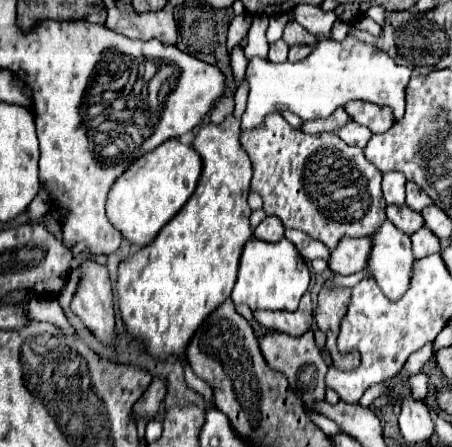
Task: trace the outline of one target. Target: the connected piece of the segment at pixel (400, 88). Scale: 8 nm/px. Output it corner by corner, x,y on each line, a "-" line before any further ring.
348,36
342,42
320,40
312,54
300,62
274,64
270,60
252,58
246,70
250,84
248,110
241,117
241,130
248,131
262,124
264,116
288,108
302,120
328,118
336,108
350,100
364,100
376,106
392,108
396,120
404,116
404,88
410,80
410,70
394,64
380,48

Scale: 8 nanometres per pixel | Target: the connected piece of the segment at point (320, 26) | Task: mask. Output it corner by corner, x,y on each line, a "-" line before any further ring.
310,4
294,6
292,16
310,34
314,34
314,36
320,34
326,38
330,38
330,28
332,28
334,20
338,18
336,12
324,12
320,6
310,6

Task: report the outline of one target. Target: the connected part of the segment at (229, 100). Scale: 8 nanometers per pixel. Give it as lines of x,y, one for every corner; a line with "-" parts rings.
222,96
218,100
218,104
212,108
210,118
212,118
214,124
220,124
228,114
232,114
232,110
234,110
234,98
232,96

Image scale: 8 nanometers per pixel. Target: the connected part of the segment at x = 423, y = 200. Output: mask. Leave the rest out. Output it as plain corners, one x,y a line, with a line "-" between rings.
406,182
406,206
408,208
412,208
416,212
422,212
430,204
434,204
434,202
424,194
424,190
420,186
416,186
412,182

